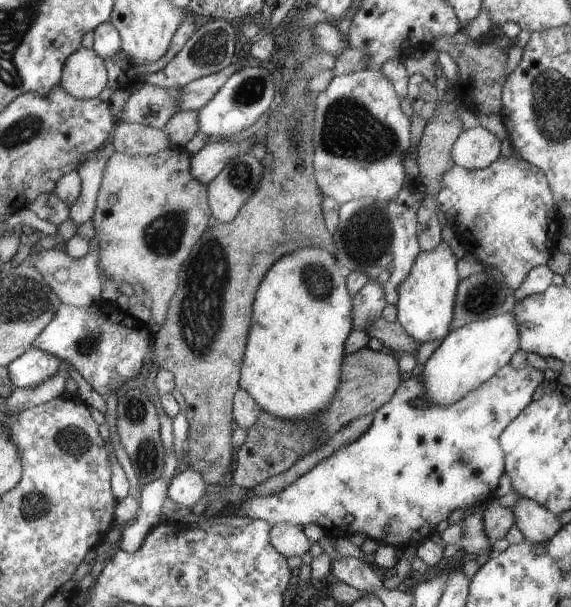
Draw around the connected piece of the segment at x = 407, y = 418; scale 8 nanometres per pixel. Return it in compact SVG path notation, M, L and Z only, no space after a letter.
M508 364L454 405L419 407L417 402L424 392L423 376L420 372L407 375L400 382L395 396L376 411L370 428L358 440L344 445L321 460L282 492L230 505L223 512L229 516L244 516L247 521L262 519L272 525L296 523L304 526L318 523L326 533L340 539L362 533L380 544L386 543L398 548L420 544L446 523L452 511L482 502L486 498L492 500L494 492L498 490L498 480L504 474L504 453L498 438L531 404L532 396L538 394L543 381L542 370L529 364L522 369Z

